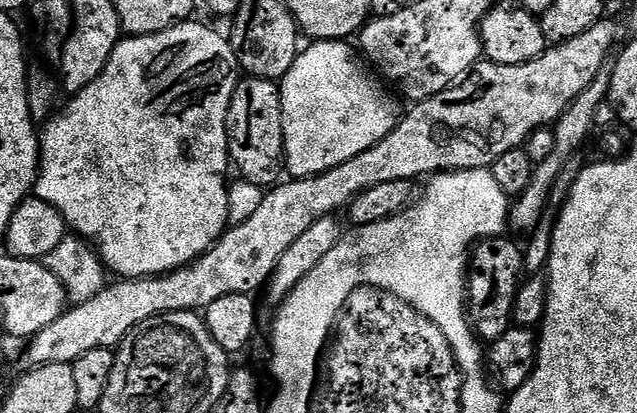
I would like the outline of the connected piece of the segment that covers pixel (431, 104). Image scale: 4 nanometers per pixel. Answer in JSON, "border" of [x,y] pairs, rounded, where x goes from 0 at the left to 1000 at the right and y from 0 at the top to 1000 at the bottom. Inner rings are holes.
{"border":[[[948,46],[925,65],[925,75],[906,85],[906,94],[860,114],[834,150],[786,160],[766,143],[754,145],[719,201],[673,240],[647,252],[645,266],[641,274],[637,266],[628,281],[622,312],[604,327],[598,346],[579,356],[579,366],[567,366],[567,375],[554,375],[554,385],[509,419],[499,419],[496,429],[465,429],[433,446],[421,465],[427,467],[396,511],[394,525],[385,528],[377,545],[364,542],[327,613],[316,615],[298,642],[287,642],[251,671],[176,678],[146,724],[126,738],[111,738],[105,755],[77,782],[71,801],[58,801],[58,811],[41,828],[35,891],[47,898],[61,893],[66,884],[116,884],[138,850],[179,847],[215,789],[251,768],[254,758],[323,753],[328,734],[347,724],[347,714],[405,712],[405,700],[408,697],[408,707],[421,688],[436,630],[491,540],[543,508],[553,482],[567,472],[567,462],[579,462],[579,453],[619,438],[651,438],[658,429],[670,433],[684,419],[716,419],[721,409],[766,407],[776,390],[786,385],[793,366],[826,354],[829,337],[846,312],[870,305],[878,281],[900,249],[900,240],[906,240],[906,230],[912,230],[912,220],[918,220],[918,211],[925,211],[925,201],[931,201],[931,191],[937,191],[940,174],[954,155],[961,136],[959,116],[970,90],[970,65],[958,46]]]}

